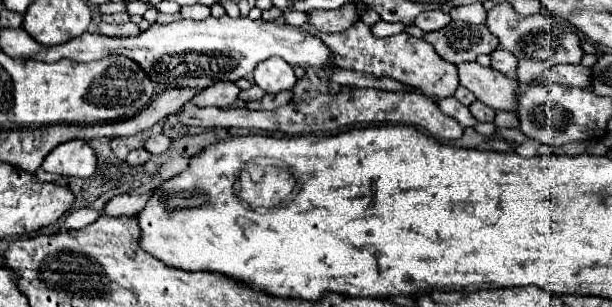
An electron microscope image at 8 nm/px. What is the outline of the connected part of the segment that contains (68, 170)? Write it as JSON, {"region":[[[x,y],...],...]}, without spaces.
{"region":[[[70,140],[56,146],[46,158],[42,168],[50,174],[66,178],[88,178],[96,170],[96,154],[84,140]]]}

